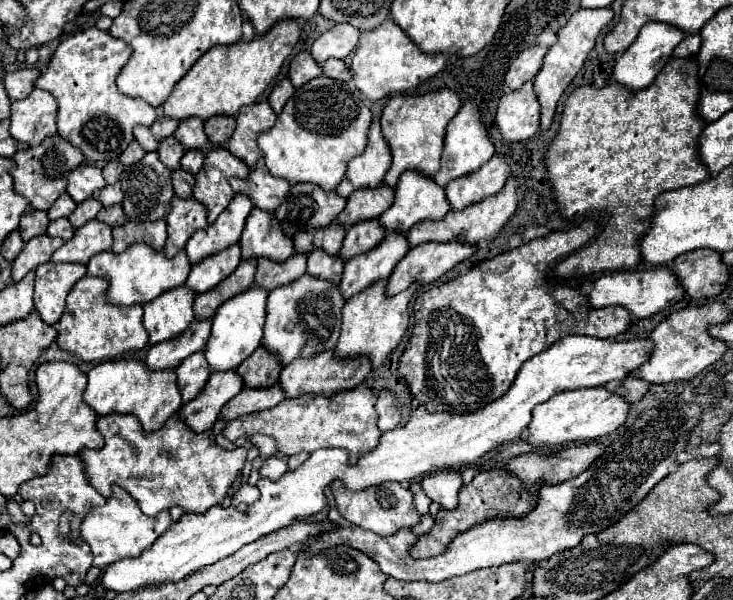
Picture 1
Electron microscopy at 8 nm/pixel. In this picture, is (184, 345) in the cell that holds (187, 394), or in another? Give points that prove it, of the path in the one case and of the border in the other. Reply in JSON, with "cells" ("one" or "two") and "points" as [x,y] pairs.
{"cells":"two","points":[[175,369],[179,368],[180,364],[186,358],[188,358],[188,356],[191,356],[196,352],[203,351]]}

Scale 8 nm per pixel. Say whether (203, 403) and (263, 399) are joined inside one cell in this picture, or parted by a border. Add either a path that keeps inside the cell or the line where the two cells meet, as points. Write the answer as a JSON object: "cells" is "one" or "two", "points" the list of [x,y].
{"cells":"two","points":[[219,417],[224,404],[241,393],[245,387]]}

